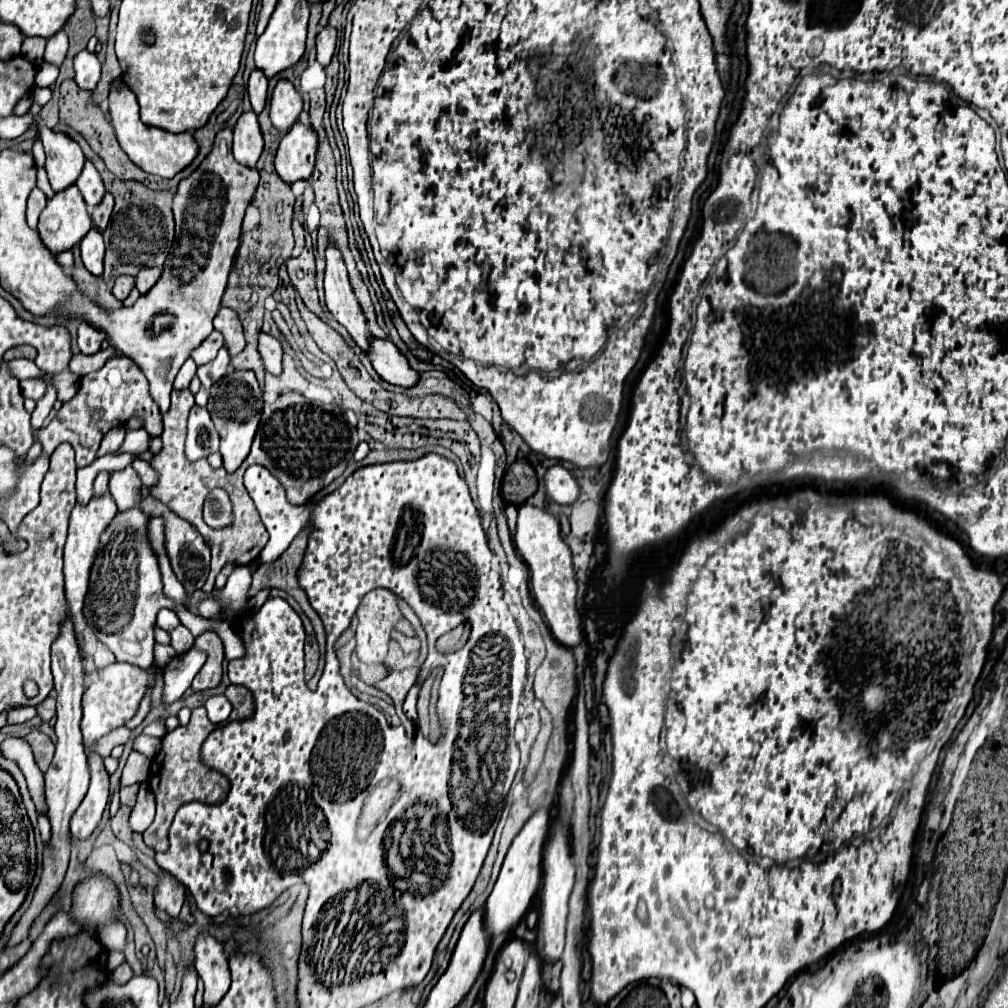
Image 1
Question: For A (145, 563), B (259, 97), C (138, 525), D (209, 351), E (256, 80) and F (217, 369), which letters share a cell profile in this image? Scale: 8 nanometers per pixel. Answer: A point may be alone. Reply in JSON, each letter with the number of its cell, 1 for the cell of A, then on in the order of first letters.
{"A":1,"B":2,"C":1,"D":3,"E":2,"F":4}

